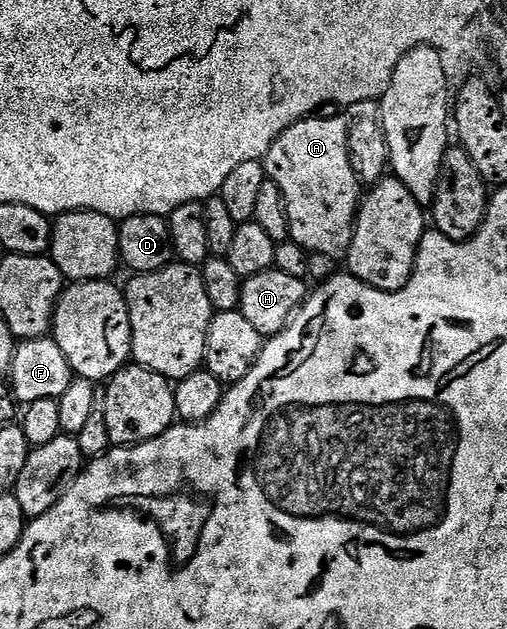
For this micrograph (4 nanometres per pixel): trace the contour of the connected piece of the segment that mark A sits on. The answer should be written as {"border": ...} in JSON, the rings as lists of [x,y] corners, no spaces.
{"border":[[[345,117],[303,118],[288,128],[272,144],[264,159],[266,176],[282,193],[290,225],[290,241],[300,244],[310,254],[345,255],[354,239],[354,223],[358,221],[360,183],[350,159],[350,123]]]}

